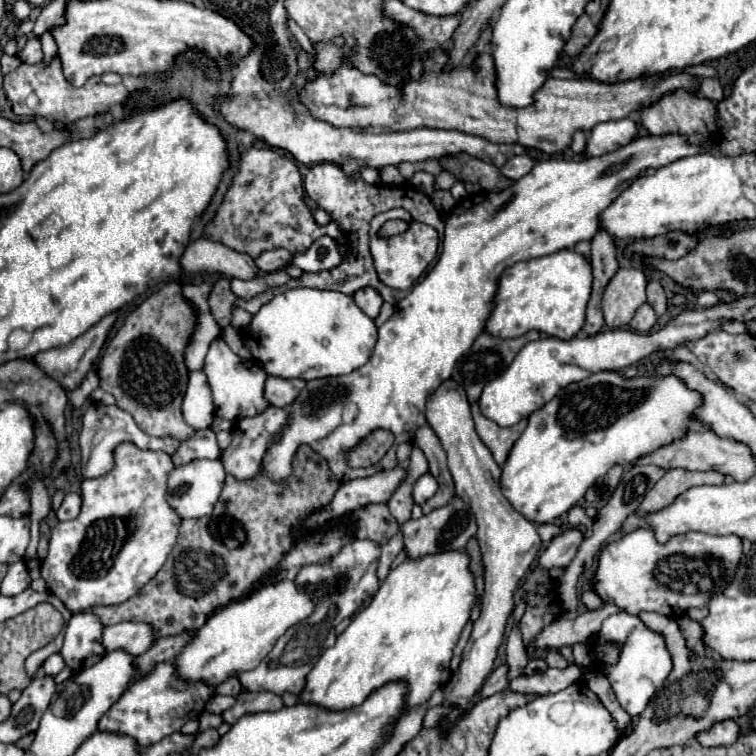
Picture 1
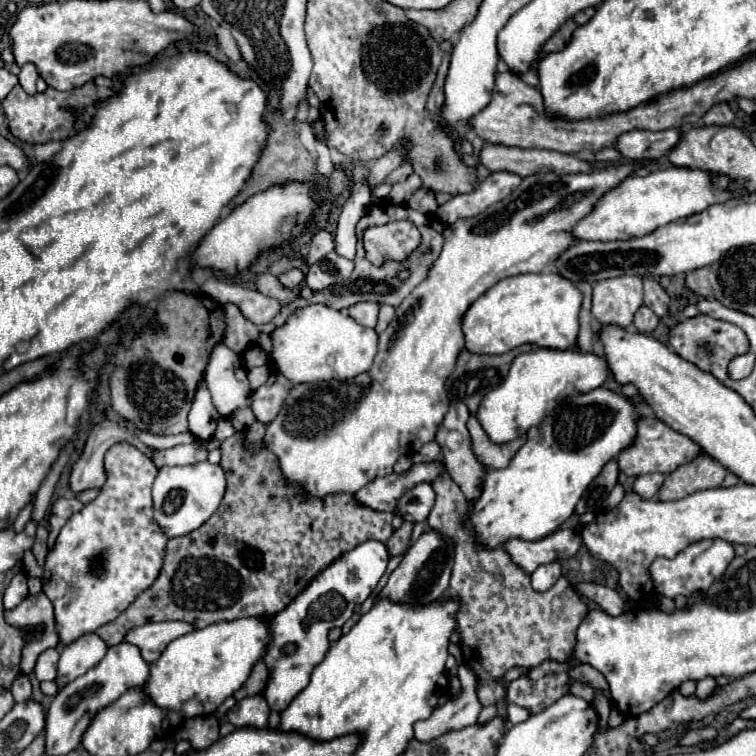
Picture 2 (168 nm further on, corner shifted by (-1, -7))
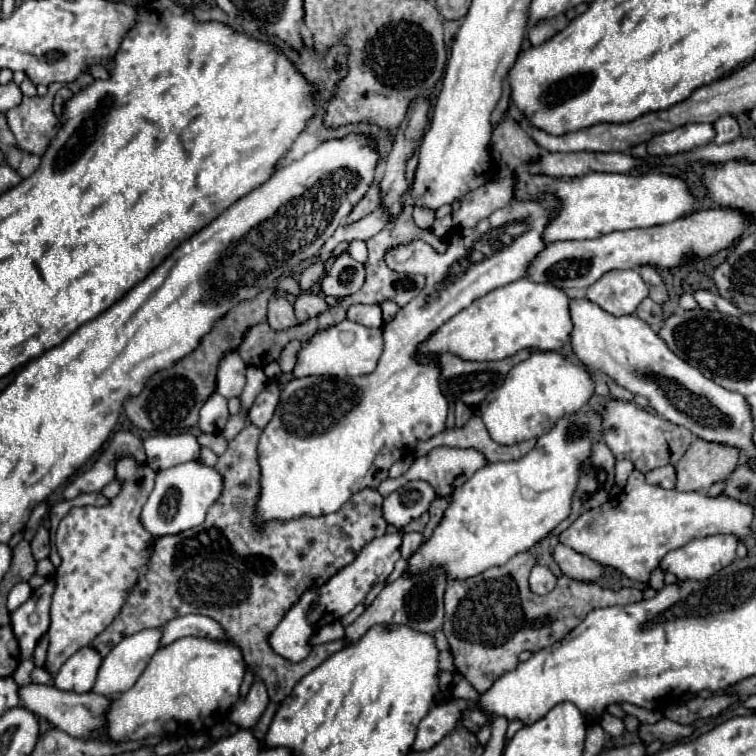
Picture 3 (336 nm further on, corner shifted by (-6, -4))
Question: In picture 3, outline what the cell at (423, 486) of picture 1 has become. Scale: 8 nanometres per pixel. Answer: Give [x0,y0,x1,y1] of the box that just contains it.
[383,481,435,531]

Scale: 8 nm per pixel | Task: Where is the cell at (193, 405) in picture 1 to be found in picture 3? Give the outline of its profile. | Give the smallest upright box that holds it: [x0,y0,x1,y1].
[199,393,229,433]

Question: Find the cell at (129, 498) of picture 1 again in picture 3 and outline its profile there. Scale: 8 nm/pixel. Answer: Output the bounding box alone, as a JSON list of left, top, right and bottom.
[45,457,155,675]

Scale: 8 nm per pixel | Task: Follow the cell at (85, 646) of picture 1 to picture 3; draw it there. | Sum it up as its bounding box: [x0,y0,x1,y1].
[53,647,101,693]

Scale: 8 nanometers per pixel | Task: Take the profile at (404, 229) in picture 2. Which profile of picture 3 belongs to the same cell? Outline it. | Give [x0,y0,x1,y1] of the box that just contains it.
[255,197,557,529]

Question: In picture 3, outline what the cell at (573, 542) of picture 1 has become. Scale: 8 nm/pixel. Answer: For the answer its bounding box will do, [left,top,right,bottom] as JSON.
[529,565,557,595]

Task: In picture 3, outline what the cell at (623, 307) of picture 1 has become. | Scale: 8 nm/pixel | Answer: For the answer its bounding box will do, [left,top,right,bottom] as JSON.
[587,269,647,315]

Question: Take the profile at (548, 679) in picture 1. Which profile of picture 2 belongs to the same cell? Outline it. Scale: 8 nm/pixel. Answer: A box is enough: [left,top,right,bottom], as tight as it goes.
[508,704,530,726]

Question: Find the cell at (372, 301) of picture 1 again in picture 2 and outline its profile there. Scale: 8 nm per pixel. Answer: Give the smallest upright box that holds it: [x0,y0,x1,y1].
[348,302,378,328]

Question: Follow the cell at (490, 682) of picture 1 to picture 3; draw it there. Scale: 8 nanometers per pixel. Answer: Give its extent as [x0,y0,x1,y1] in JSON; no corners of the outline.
[411,699,467,751]

